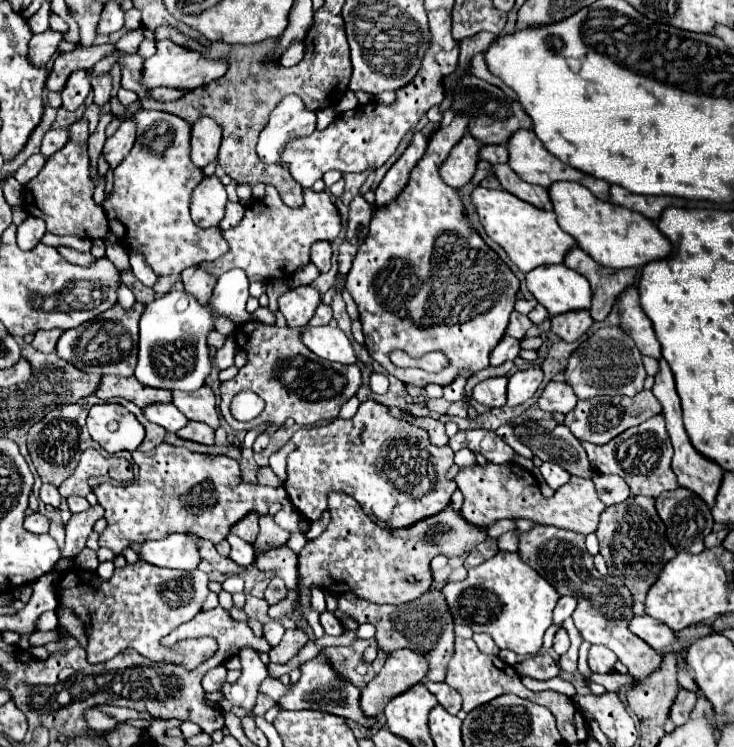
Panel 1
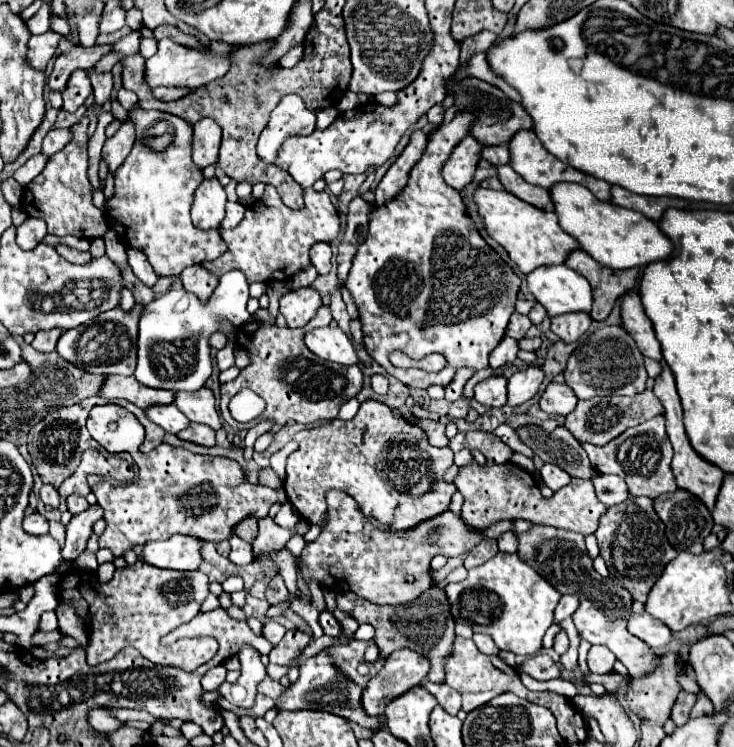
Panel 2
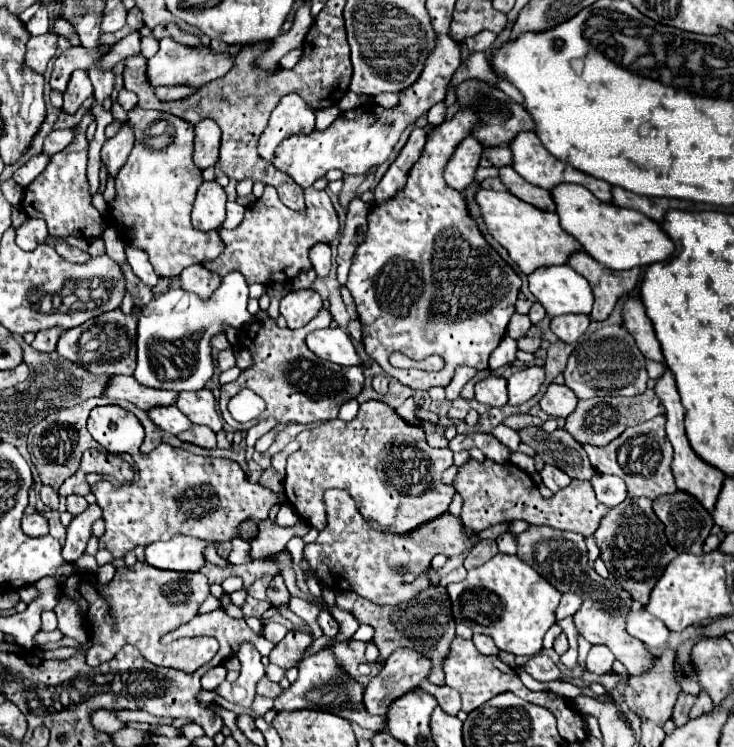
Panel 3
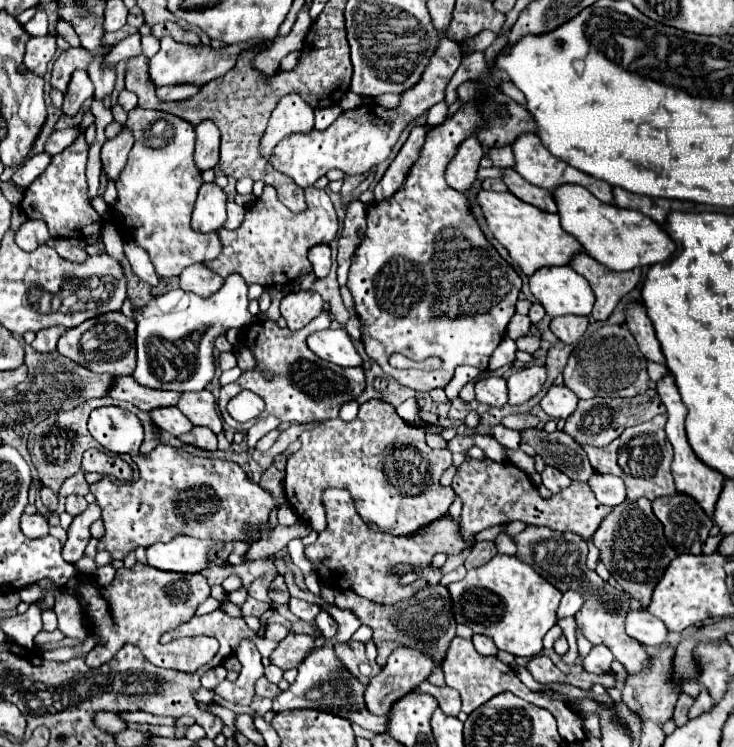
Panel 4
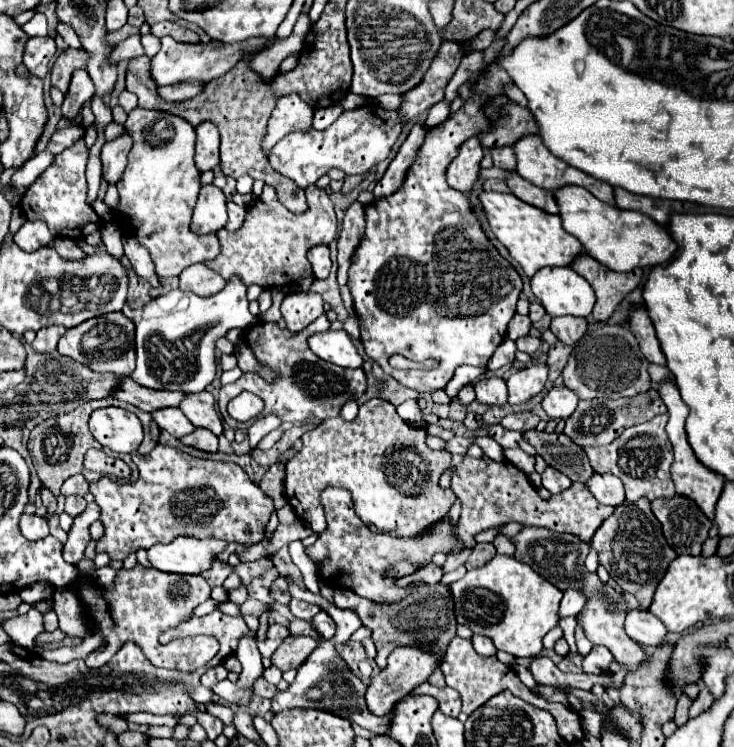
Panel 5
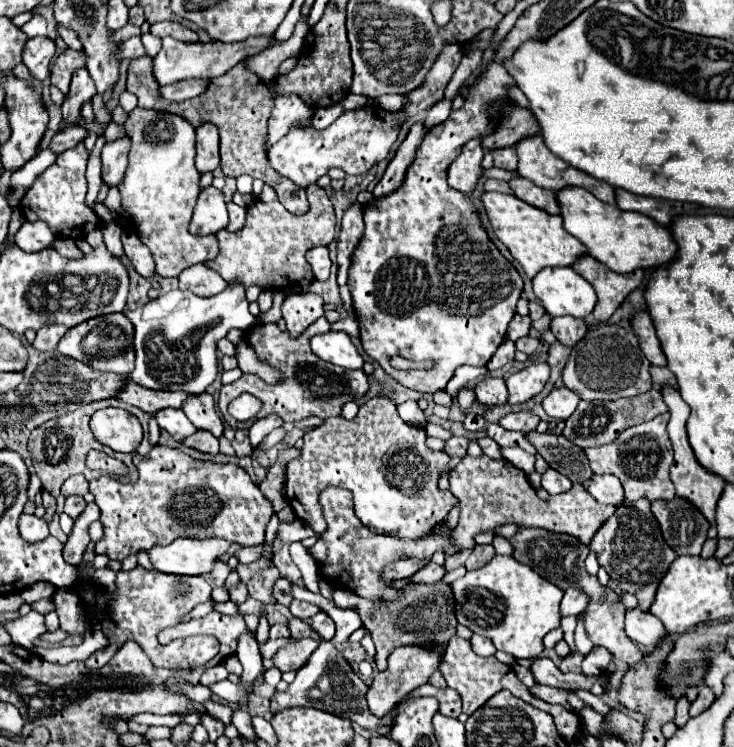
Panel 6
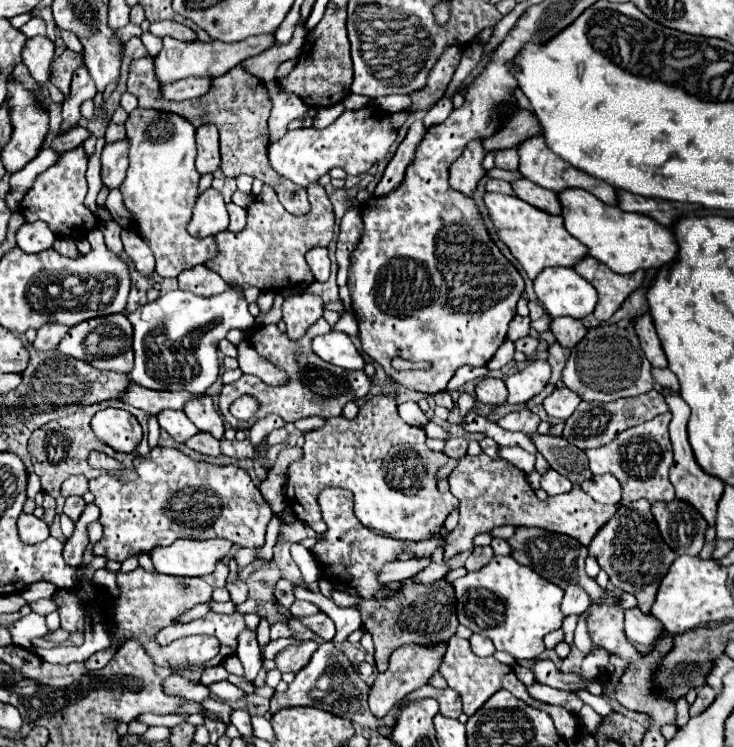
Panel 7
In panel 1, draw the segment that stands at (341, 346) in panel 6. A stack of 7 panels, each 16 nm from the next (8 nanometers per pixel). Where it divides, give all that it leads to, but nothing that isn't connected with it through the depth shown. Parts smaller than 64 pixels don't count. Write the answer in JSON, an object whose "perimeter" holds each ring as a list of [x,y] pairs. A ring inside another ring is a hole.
{"perimeter":[[[332,326],[310,328],[302,334],[302,340],[316,356],[320,356],[324,360],[340,362],[340,364],[356,364],[358,362],[352,342],[340,328],[332,328]]]}

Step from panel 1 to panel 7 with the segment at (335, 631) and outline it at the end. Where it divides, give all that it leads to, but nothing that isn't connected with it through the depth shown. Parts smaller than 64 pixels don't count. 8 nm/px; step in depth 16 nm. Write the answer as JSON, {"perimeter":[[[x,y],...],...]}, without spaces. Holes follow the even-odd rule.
{"perimeter":[[[318,612],[314,616],[294,616],[298,622],[302,622],[308,630],[312,630],[318,638],[322,640],[332,640],[334,634],[336,634],[336,628],[334,628],[334,622],[324,614],[324,612]]]}

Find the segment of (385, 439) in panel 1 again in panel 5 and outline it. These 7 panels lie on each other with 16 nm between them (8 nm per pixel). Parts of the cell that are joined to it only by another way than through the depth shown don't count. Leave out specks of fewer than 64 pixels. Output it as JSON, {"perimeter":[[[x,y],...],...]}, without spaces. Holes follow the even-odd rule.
{"perimeter":[[[372,398],[362,404],[358,416],[352,422],[346,422],[340,416],[324,420],[320,426],[306,430],[302,442],[304,446],[298,456],[286,464],[286,500],[296,516],[308,522],[314,532],[320,532],[320,528],[324,528],[320,492],[328,486],[350,490],[360,520],[366,526],[374,526],[378,532],[386,532],[398,538],[416,538],[426,534],[432,524],[448,516],[450,506],[456,502],[456,496],[450,490],[442,490],[438,486],[438,480],[442,472],[450,466],[452,456],[446,450],[430,450],[426,446],[424,428],[414,428],[406,424],[398,416],[396,406],[384,398]]]}

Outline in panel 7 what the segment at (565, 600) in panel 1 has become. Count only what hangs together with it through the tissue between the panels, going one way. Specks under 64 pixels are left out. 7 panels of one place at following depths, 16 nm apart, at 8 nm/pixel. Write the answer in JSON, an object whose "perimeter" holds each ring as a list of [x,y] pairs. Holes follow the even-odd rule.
{"perimeter":[[[570,584],[566,588],[566,596],[562,602],[562,612],[568,614],[582,614],[592,604],[592,598],[586,594],[586,590],[578,584]]]}

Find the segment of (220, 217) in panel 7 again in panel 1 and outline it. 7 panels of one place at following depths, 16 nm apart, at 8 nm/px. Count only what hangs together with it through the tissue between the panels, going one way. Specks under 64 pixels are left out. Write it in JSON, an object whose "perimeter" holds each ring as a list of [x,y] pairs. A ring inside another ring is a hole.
{"perimeter":[[[218,176],[204,178],[194,194],[192,194],[192,220],[200,228],[212,228],[218,226],[224,218],[224,206],[226,206],[226,188],[218,180]]]}

